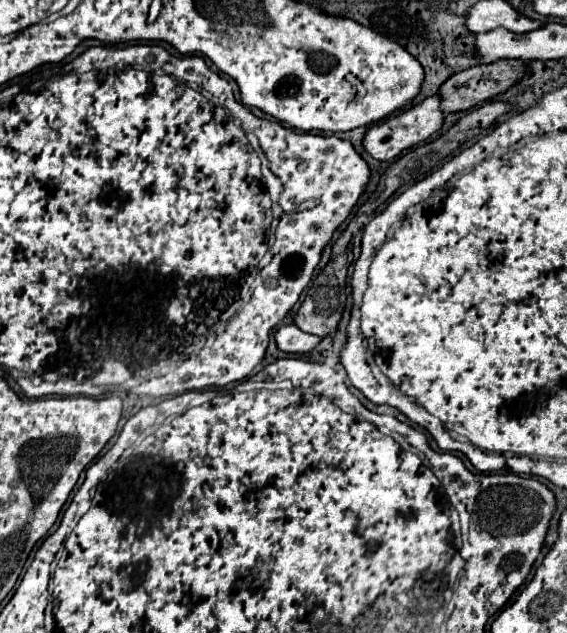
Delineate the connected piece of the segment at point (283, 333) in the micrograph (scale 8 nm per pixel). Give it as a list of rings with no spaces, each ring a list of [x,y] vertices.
[[[282,325],[276,331],[276,343],[286,353],[310,353],[320,341],[318,335],[304,333],[296,325]]]

